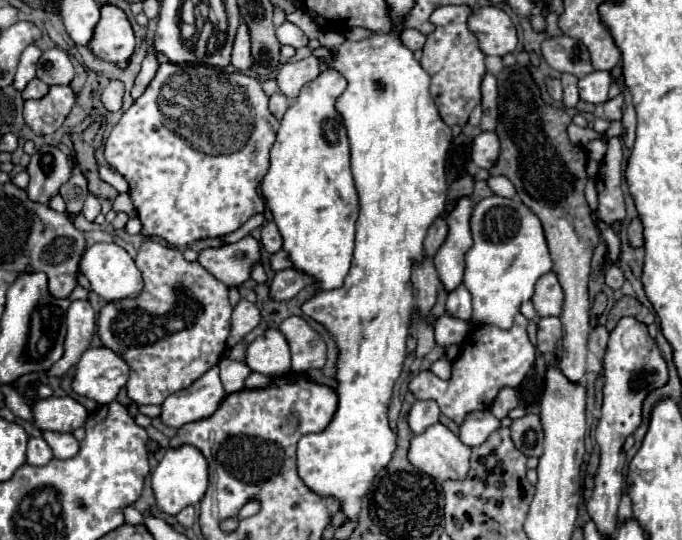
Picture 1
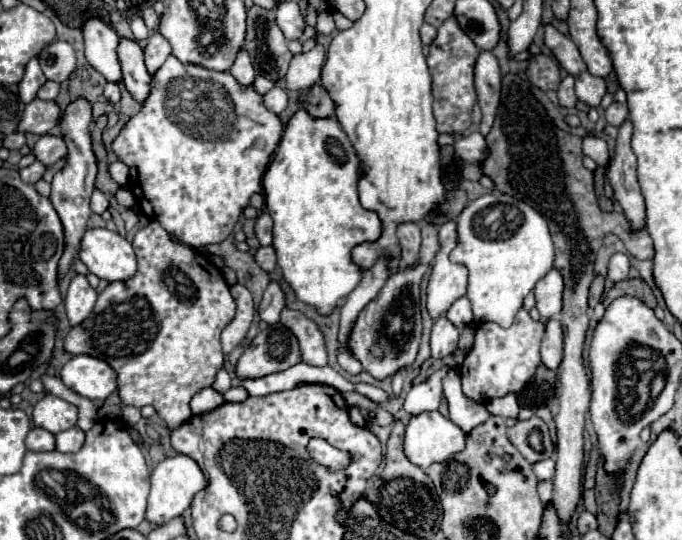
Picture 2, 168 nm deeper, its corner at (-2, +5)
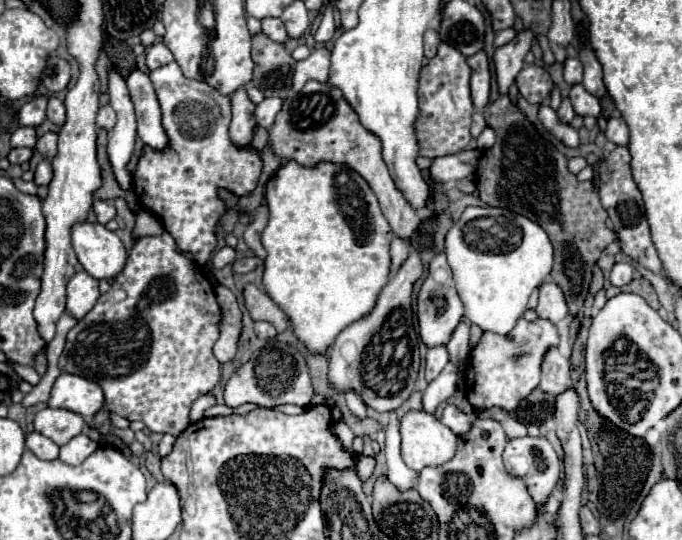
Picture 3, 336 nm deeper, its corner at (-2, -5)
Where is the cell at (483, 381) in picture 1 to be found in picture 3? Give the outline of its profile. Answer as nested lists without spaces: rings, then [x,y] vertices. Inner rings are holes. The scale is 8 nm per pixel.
[[[520,317],[516,327],[508,335],[484,333],[478,345],[472,349],[466,369],[466,377],[472,383],[472,391],[466,391],[470,405],[476,411],[490,407],[514,411],[518,403],[538,387],[542,355],[550,345],[558,345],[558,341],[560,337],[554,323],[546,319],[536,319],[534,323],[528,323],[524,317]]]

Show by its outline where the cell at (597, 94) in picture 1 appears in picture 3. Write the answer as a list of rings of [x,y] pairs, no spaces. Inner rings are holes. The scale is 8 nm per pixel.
[[[580,83],[572,87],[572,91],[570,91],[570,101],[572,101],[572,107],[574,107],[576,115],[582,115],[582,117],[586,117],[586,115],[598,117],[600,111],[602,111],[600,101],[598,101],[594,95],[590,95]]]

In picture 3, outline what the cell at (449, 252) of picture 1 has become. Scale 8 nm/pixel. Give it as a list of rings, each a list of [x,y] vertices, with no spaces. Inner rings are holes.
[[[438,253],[430,261],[428,277],[422,283],[420,293],[418,293],[418,325],[420,325],[422,341],[428,347],[446,345],[450,335],[452,335],[452,331],[456,329],[456,325],[460,323],[462,317],[464,317],[464,303],[462,303],[462,299],[456,293],[452,271],[450,271],[450,267],[446,263],[446,253]]]

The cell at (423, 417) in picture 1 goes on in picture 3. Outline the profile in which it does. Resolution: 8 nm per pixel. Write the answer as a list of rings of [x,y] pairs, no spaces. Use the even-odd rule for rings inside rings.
[[[448,363],[442,373],[426,387],[422,395],[422,409],[426,413],[436,413],[436,407],[452,397],[458,389],[458,369],[454,363]]]

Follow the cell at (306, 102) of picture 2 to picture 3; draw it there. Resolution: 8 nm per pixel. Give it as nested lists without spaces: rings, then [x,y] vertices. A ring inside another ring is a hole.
[[[318,81],[306,83],[300,93],[294,93],[284,101],[282,111],[276,115],[276,121],[268,133],[268,139],[278,157],[296,159],[300,165],[306,167],[312,167],[318,161],[346,163],[368,181],[396,237],[410,241],[410,237],[418,229],[420,219],[416,211],[406,203],[404,195],[396,189],[386,169],[386,163],[382,161],[380,139],[360,125],[356,113],[344,101],[340,89],[334,89],[328,83]]]

